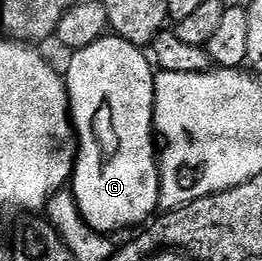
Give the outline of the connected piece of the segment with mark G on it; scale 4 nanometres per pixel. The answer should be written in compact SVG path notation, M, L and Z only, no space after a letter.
M105 36L86 48L75 51L71 55L66 69L66 85L68 88L68 100L70 103L70 117L72 127L76 130L76 145L78 147L78 161L75 171L70 179L70 189L73 198L76 199L78 208L82 212L82 220L90 224L100 234L111 235L112 230L124 230L127 226L139 227L147 223L157 213L160 204L160 168L158 165L158 142L154 137L154 96L156 95L156 74L149 55L141 47L130 44L119 36Z

